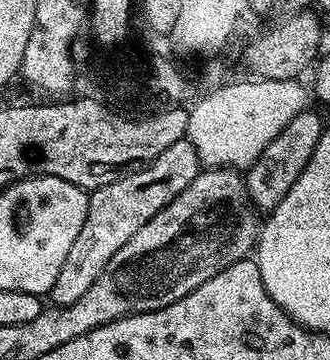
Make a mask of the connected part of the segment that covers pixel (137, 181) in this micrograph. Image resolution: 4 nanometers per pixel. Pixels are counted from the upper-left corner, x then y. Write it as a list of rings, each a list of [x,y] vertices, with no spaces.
[[[188,138],[175,141],[175,145],[163,149],[155,161],[145,167],[140,167],[135,173],[119,177],[102,187],[92,188],[87,205],[87,221],[83,221],[83,230],[75,245],[71,245],[71,253],[67,253],[67,261],[63,261],[63,269],[59,269],[59,277],[55,277],[55,285],[51,288],[48,298],[52,306],[66,307],[75,305],[91,285],[95,285],[95,277],[107,269],[107,261],[159,213],[159,209],[166,207],[191,181],[195,181],[197,172],[202,170],[203,164],[197,158],[196,150]]]

